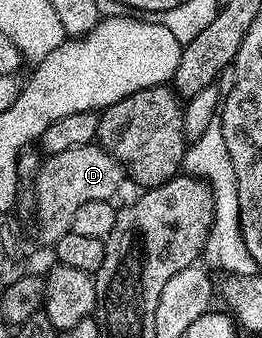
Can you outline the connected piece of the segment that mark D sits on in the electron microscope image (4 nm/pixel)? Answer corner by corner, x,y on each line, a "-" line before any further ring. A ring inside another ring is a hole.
97,144
68,148
68,152
51,154
38,167
38,177
32,183
38,201
38,234
47,244
71,233
70,225
80,204
88,200
111,201
124,182
124,167
107,150
-
47,161
47,162
46,162

